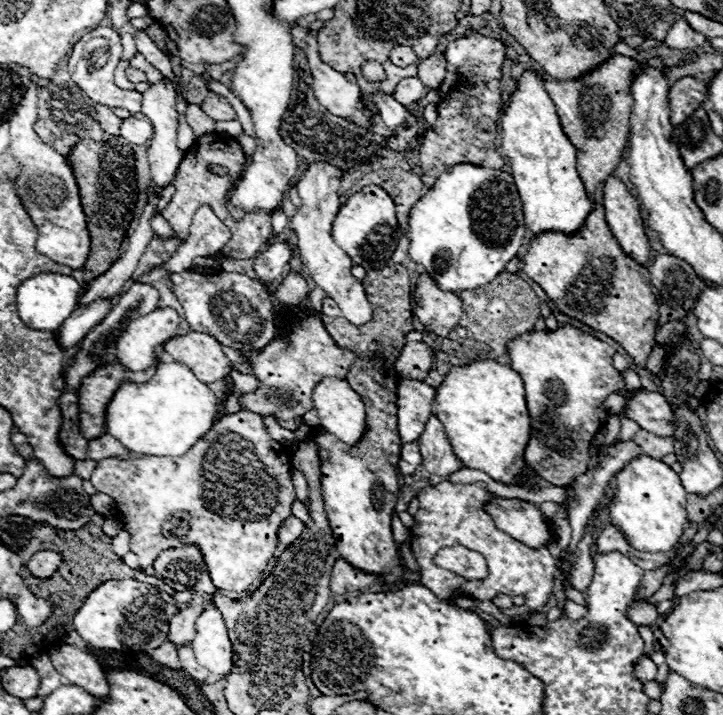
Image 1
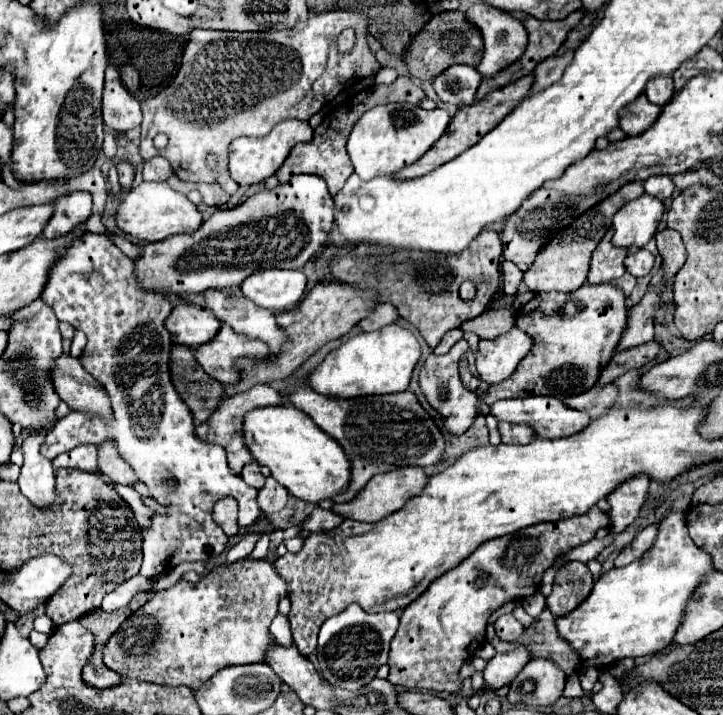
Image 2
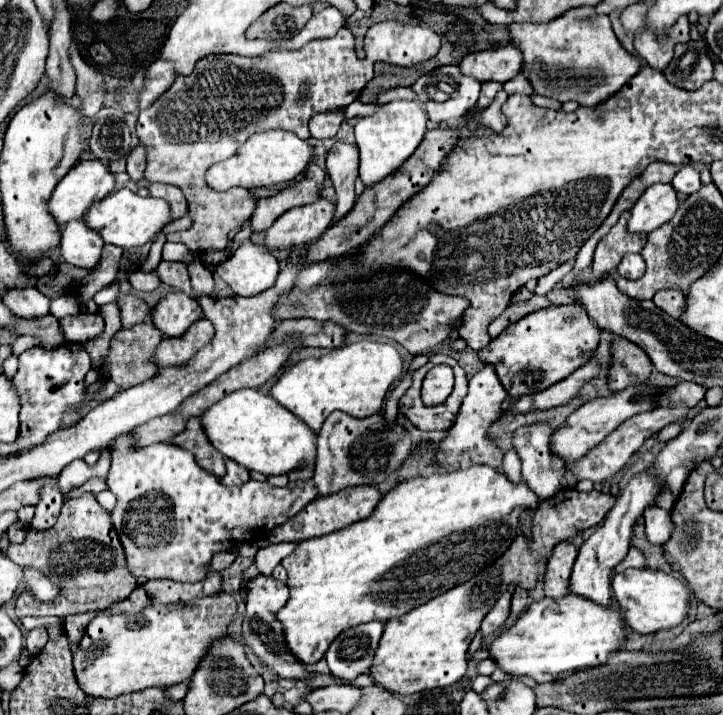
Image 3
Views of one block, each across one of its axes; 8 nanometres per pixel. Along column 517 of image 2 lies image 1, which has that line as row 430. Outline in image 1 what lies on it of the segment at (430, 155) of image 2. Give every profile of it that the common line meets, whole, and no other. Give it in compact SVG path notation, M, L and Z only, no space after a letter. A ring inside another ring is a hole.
M106 364L84 378L82 388L78 390L78 404L80 432L86 440L106 434L106 408L122 382L126 382L126 374L120 366L114 364Z

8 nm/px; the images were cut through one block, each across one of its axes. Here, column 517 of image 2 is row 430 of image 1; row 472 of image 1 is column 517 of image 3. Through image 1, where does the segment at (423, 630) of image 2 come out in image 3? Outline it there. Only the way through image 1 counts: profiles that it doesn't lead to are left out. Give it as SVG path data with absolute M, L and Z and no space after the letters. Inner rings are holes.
M562 488L556 492L556 496L540 504L532 520L532 540L526 540L520 534L508 552L496 560L496 564L492 564L492 568L480 572L480 576L474 576L468 580L468 584L460 584L460 588L452 588L452 592L444 592L436 596L436 600L430 600L428 604L386 622L372 668L368 670L372 680L384 686L388 692L400 696L428 688L444 688L458 682L466 674L466 650L486 612L500 598L500 590L510 584L532 590L536 586L536 576L540 570L544 570L544 560L550 556L552 548L558 542L576 536L578 530L598 526L614 504L616 498L612 494L596 488L590 492L578 492L574 488Z

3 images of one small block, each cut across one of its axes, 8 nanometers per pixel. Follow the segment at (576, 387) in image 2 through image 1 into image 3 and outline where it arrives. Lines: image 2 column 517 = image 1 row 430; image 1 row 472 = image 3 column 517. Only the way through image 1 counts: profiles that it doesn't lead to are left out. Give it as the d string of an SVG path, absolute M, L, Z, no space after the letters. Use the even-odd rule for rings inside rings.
M580 304L552 306L532 312L508 326L486 348L478 350L484 364L494 364L494 370L512 398L536 394L564 380L576 368L592 358L600 340L600 328L588 318Z

